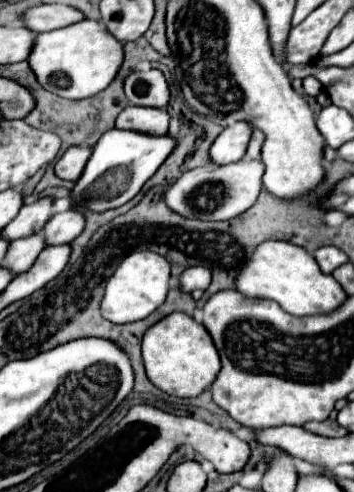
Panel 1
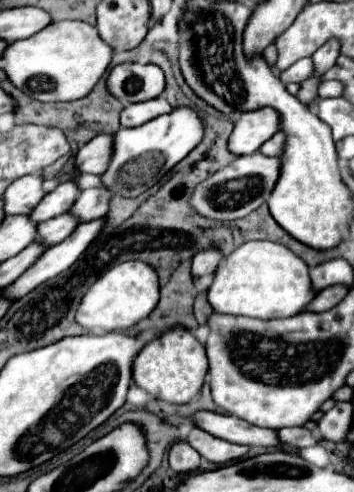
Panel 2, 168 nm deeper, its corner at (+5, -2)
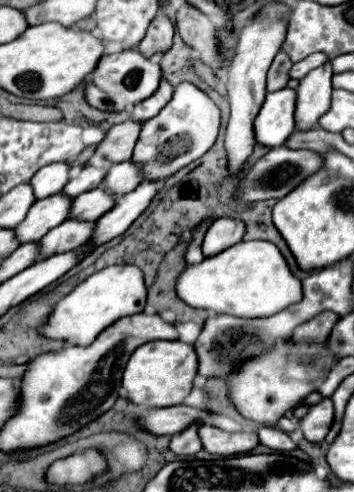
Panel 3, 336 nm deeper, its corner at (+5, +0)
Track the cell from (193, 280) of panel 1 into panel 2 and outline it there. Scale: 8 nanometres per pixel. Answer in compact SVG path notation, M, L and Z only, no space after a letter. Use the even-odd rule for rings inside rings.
M210 247L210 249L196 253L194 261L192 261L192 275L196 275L196 277L212 275L216 271L220 259L222 259L222 251L218 247Z

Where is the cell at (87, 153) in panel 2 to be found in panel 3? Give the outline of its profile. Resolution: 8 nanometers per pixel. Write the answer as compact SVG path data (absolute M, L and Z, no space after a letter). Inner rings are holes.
M124 121L120 125L114 125L106 133L106 137L98 143L96 153L106 157L110 163L128 161L132 157L132 149L136 145L140 127L142 127L142 123L138 123L138 121Z

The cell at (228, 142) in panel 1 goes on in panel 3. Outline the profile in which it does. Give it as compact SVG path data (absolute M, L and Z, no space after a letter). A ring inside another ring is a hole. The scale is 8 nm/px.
M280 89L266 95L260 113L254 119L254 137L264 147L280 147L294 131L296 91Z

